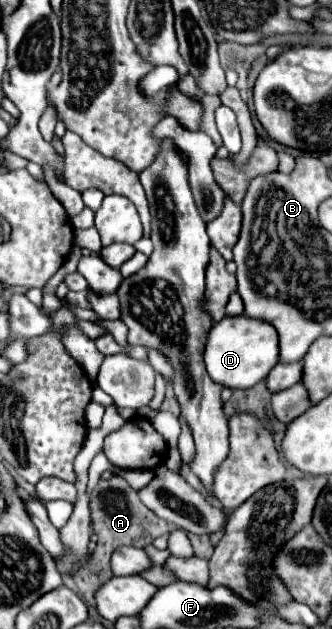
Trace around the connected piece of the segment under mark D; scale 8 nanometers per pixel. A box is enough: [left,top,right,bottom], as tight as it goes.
[204,316,278,390]

